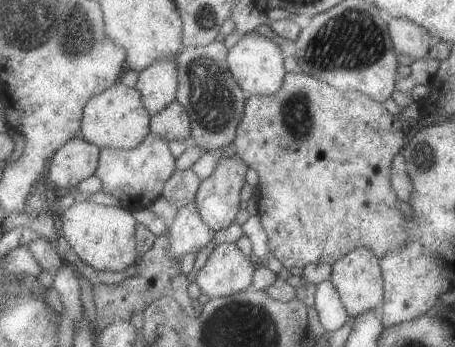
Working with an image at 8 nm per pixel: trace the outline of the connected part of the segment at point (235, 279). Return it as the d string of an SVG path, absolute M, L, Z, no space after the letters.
M225 242L210 255L197 283L211 299L230 296L254 288L255 274L261 265L254 255L245 255L237 242Z

